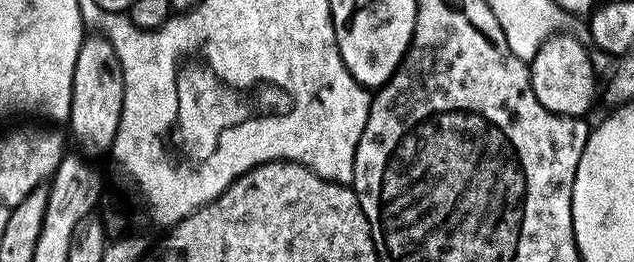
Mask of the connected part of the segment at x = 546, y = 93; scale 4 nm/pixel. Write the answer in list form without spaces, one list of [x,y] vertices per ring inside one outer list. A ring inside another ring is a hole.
[[[572,33],[550,36],[530,64],[534,97],[538,97],[541,105],[555,115],[587,116],[592,102],[598,99],[598,76],[592,67],[592,56],[589,48],[584,48],[576,38]]]

